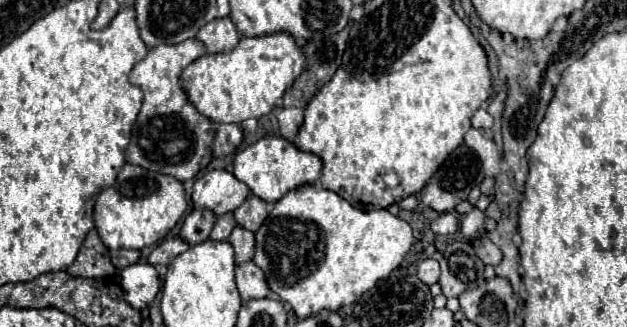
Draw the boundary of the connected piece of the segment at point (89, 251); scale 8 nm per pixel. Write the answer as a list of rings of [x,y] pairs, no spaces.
[[[95,229],[87,233],[77,259],[67,269],[67,273],[73,277],[97,277],[97,279],[107,279],[117,273],[117,269],[109,259],[109,249],[103,245]]]

